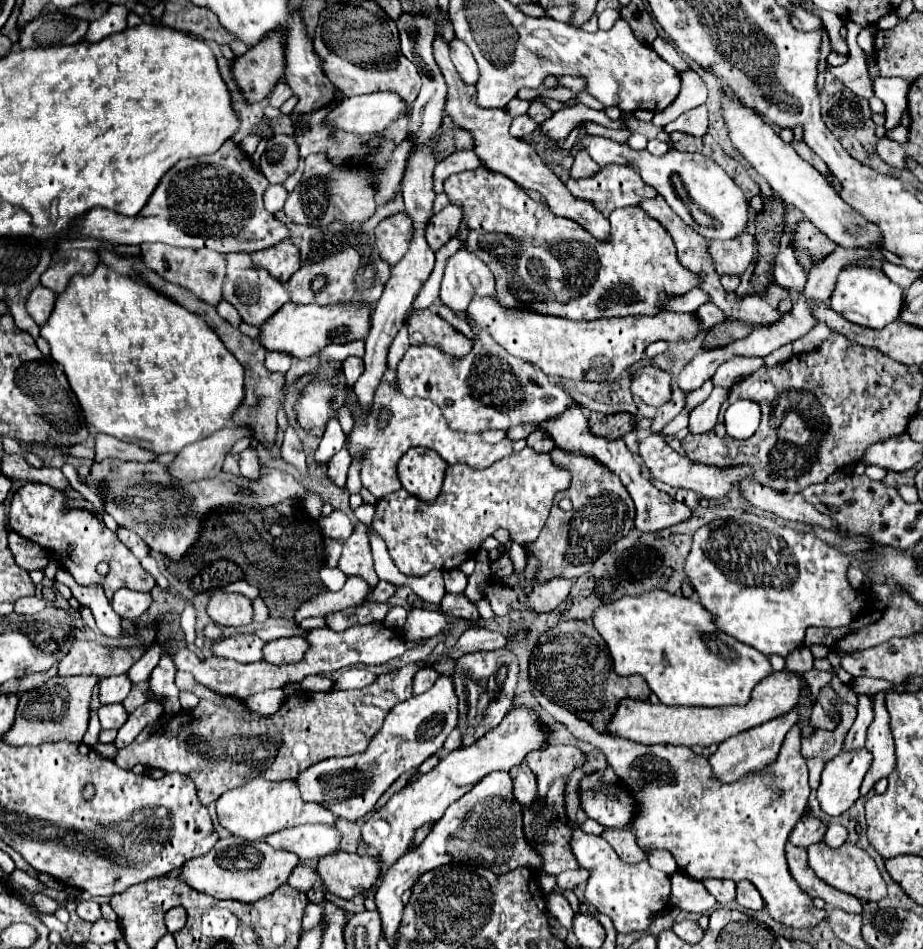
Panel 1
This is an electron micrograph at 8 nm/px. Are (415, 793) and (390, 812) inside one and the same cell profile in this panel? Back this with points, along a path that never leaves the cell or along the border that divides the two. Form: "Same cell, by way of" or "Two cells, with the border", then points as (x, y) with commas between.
Same cell, by way of (392, 808)

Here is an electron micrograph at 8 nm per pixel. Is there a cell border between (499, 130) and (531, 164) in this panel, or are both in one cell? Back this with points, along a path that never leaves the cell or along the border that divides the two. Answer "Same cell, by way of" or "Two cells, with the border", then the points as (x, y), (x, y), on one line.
Same cell, by way of (514, 162)

